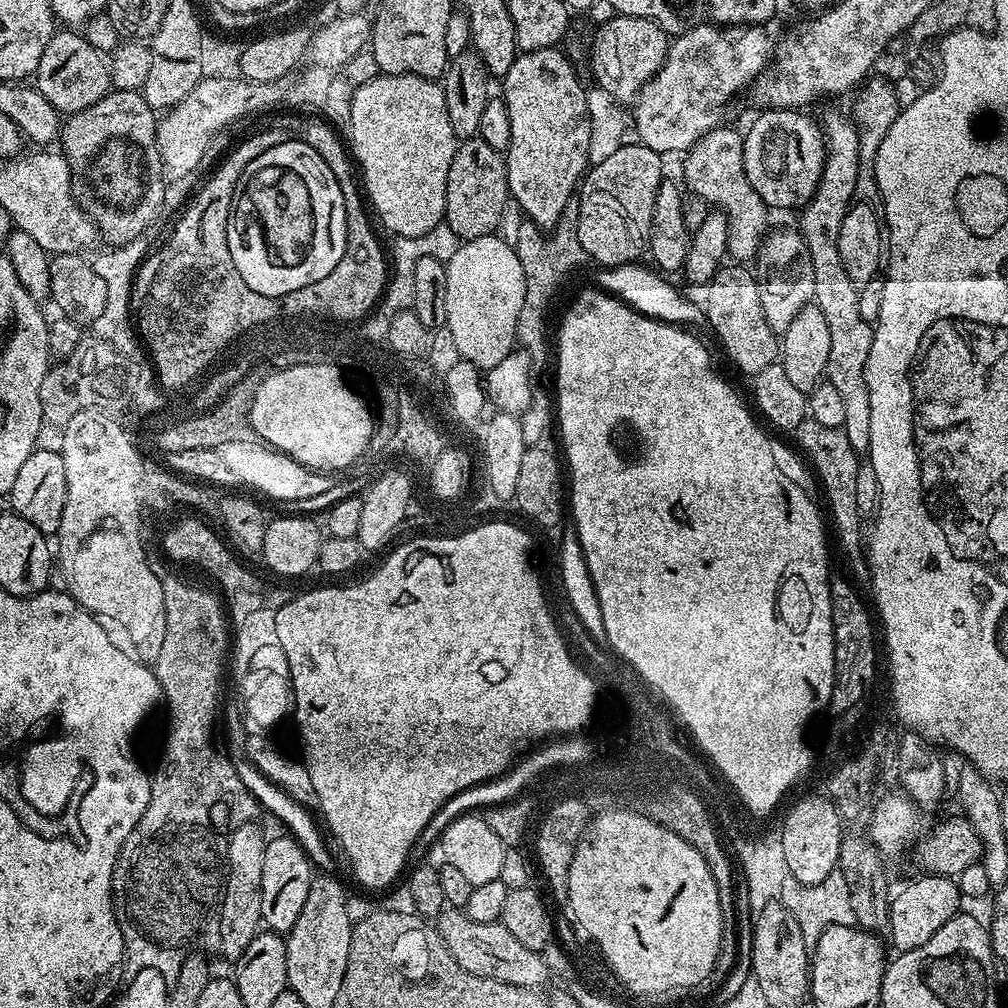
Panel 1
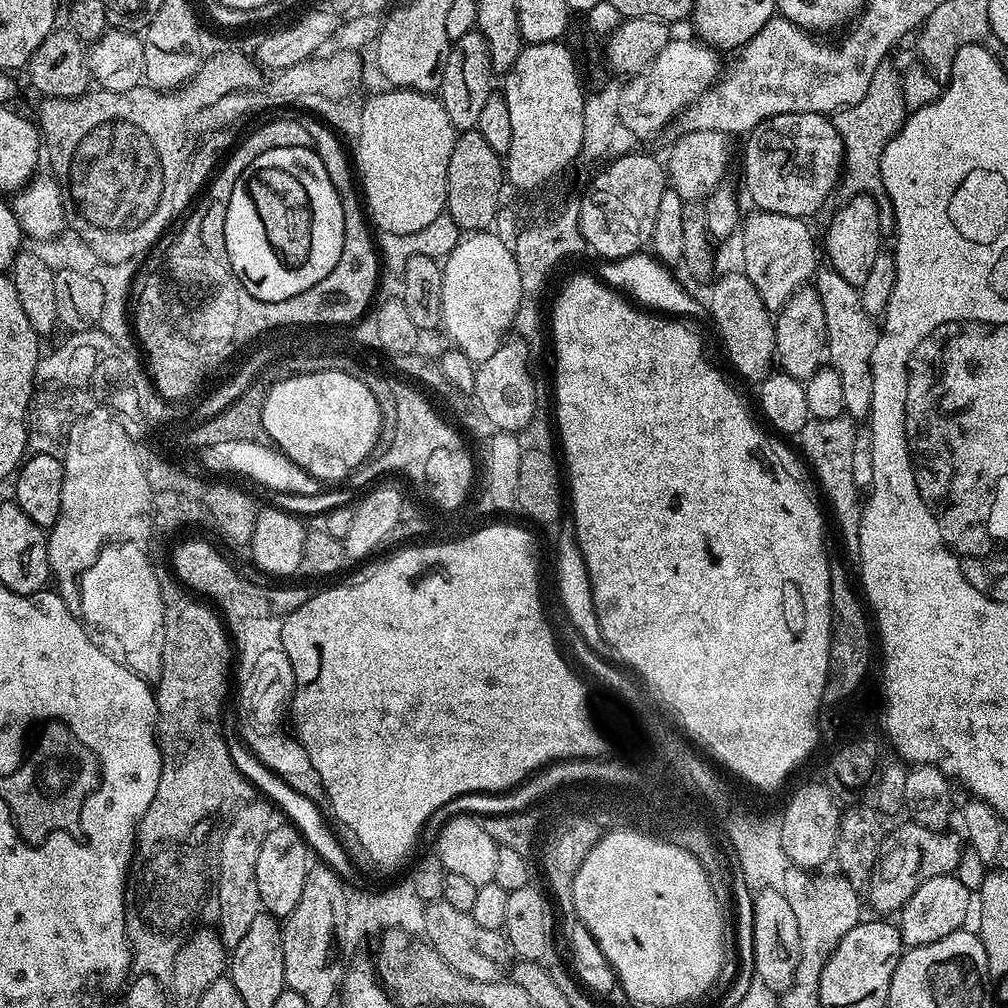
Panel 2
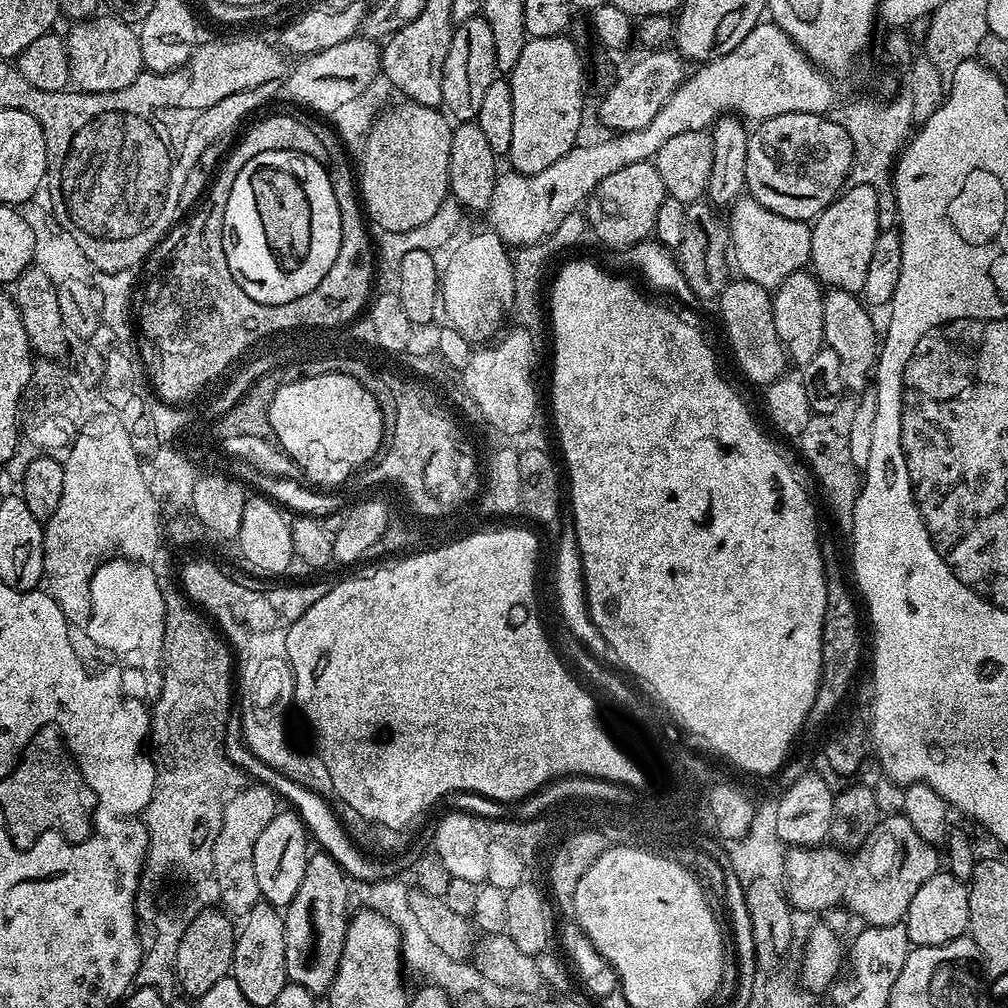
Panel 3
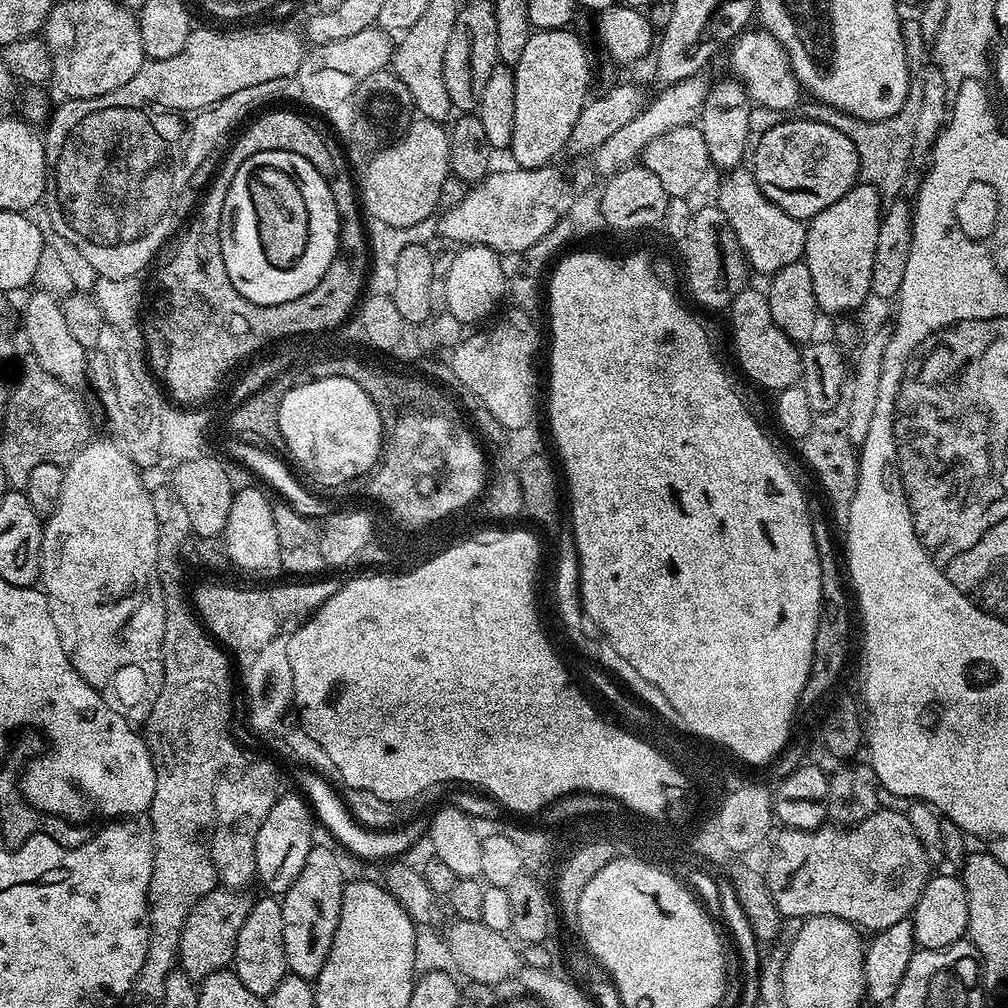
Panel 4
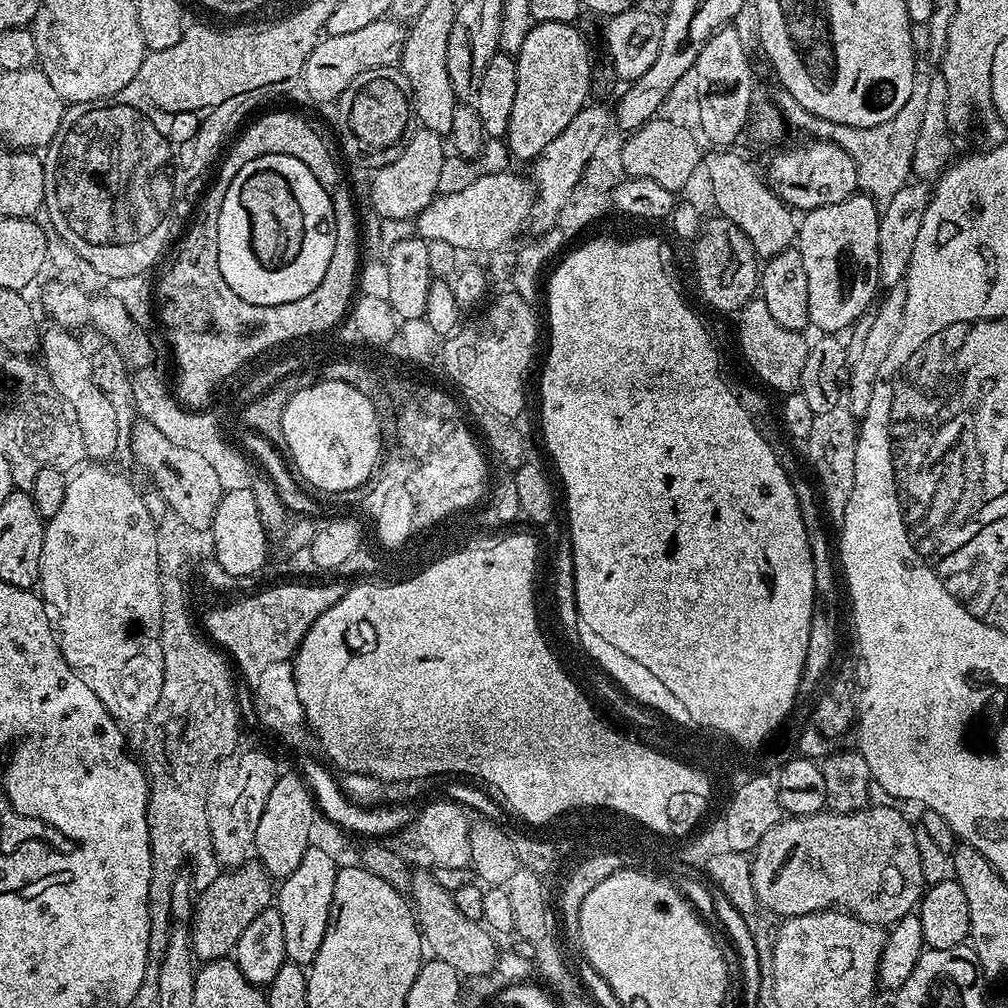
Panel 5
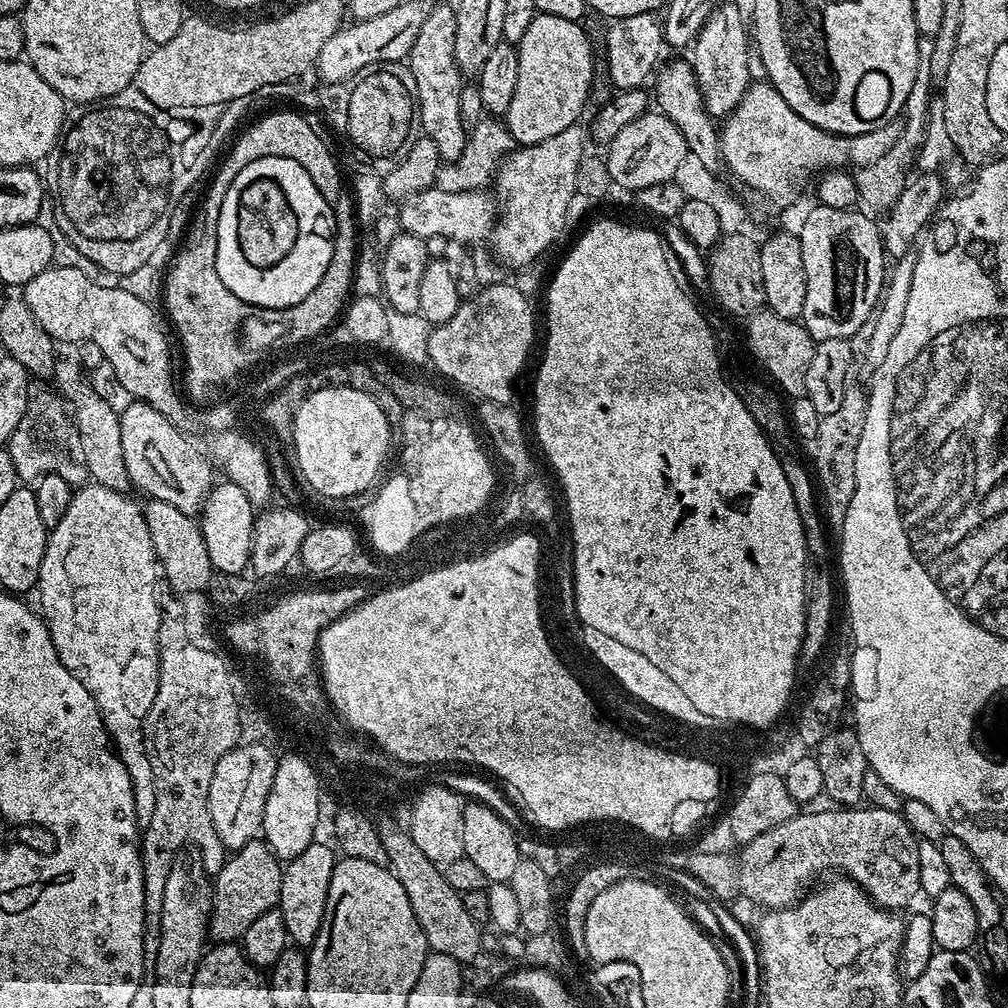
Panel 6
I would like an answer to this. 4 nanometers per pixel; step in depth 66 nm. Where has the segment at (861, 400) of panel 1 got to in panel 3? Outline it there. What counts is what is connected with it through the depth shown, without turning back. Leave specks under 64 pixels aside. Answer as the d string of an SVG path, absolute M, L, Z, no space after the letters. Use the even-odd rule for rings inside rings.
M828 288L824 294L822 318L824 319L824 342L838 354L842 366L842 382L849 393L860 394L869 387L878 359L878 332L863 299L855 292L841 288Z

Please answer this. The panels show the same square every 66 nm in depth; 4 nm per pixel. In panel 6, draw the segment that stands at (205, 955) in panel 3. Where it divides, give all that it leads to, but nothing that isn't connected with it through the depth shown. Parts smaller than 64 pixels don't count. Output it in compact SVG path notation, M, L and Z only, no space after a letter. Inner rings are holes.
M263 839L251 840L226 861L213 881L212 914L209 937L217 943L239 941L247 927L266 910L279 903L283 867Z

